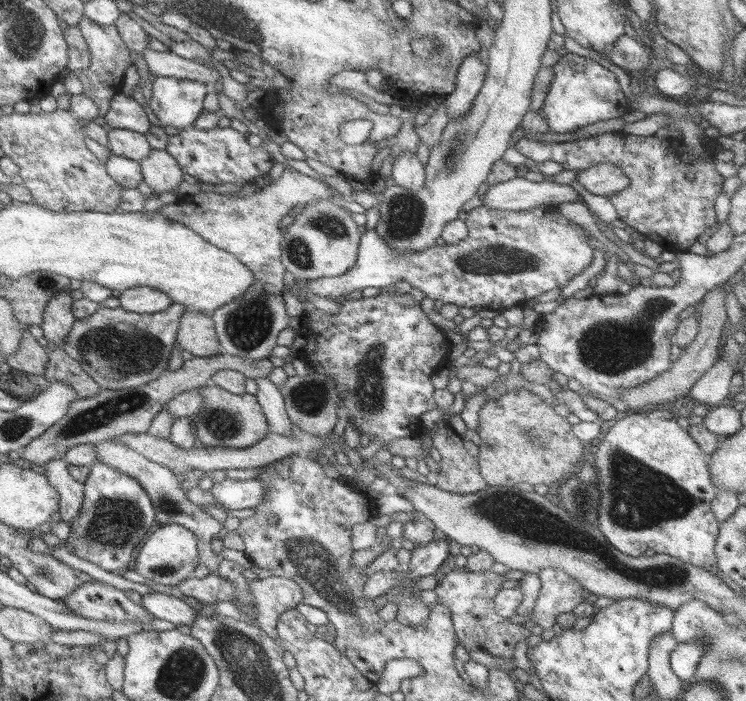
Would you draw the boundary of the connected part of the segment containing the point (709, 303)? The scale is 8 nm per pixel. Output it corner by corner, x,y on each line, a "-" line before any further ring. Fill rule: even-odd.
723,285
716,287
706,293
700,306
699,331
694,340
685,346
676,360
672,359
669,369
656,376
643,385
619,390
619,398
630,408
630,410
641,410
643,406
654,406
654,404
668,404
676,402
679,398
688,396
692,387
716,364
721,356
719,351
720,338
724,326
728,326
727,312
725,309
725,298
727,292

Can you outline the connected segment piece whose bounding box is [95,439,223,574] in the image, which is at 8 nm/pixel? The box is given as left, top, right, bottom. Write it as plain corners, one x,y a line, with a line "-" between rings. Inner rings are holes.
116,439
105,440
95,444
95,451
97,461
115,469
122,475
134,479
134,481
138,481
140,487
144,489
153,504
152,508
154,508
156,522
160,526
178,524
190,530
196,536
199,565
207,566
210,569
210,574
216,574
221,558
215,554
211,542
223,529
222,523
209,516
204,507
194,505
188,500
186,496
187,491
180,488
180,483
182,483
180,478
176,474
172,474
168,468
150,462
144,455

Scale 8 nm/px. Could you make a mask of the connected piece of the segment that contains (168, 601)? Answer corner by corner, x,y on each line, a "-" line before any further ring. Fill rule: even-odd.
156,591
144,595
140,606
148,610
154,618
171,622
176,627
180,625
190,627
197,616
197,612
181,598

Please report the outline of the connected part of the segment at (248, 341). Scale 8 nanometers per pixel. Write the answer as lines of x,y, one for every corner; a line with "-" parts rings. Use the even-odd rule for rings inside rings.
254,281
242,296
215,310
212,317
221,354
245,359
268,359
277,345
277,336
288,327
288,315
280,294
268,294
260,281

